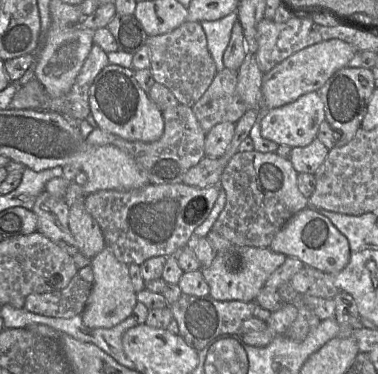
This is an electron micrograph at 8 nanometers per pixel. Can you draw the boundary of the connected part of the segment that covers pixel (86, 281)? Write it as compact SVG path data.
M89 264L79 269L65 288L26 296L24 308L35 314L54 318L80 315L88 301L93 281L92 266Z

